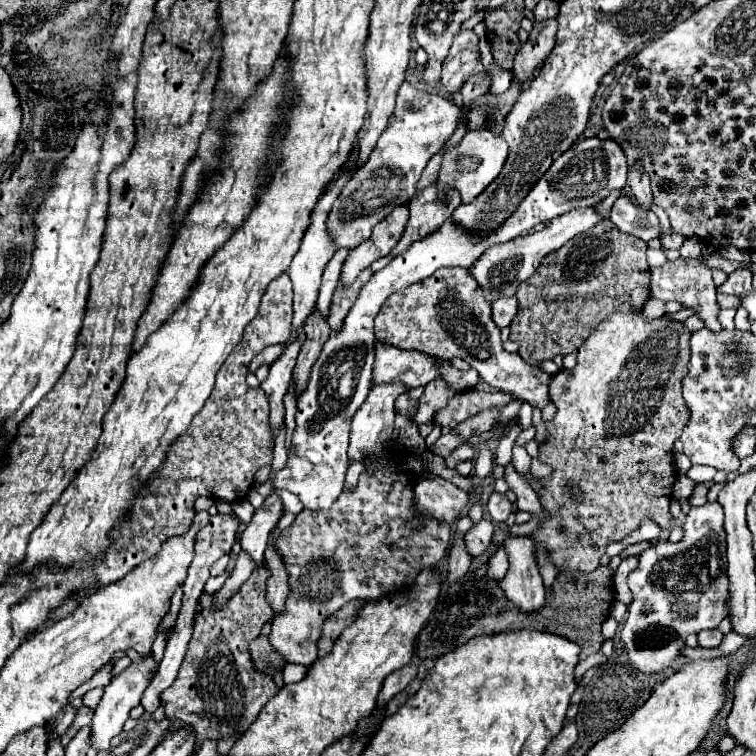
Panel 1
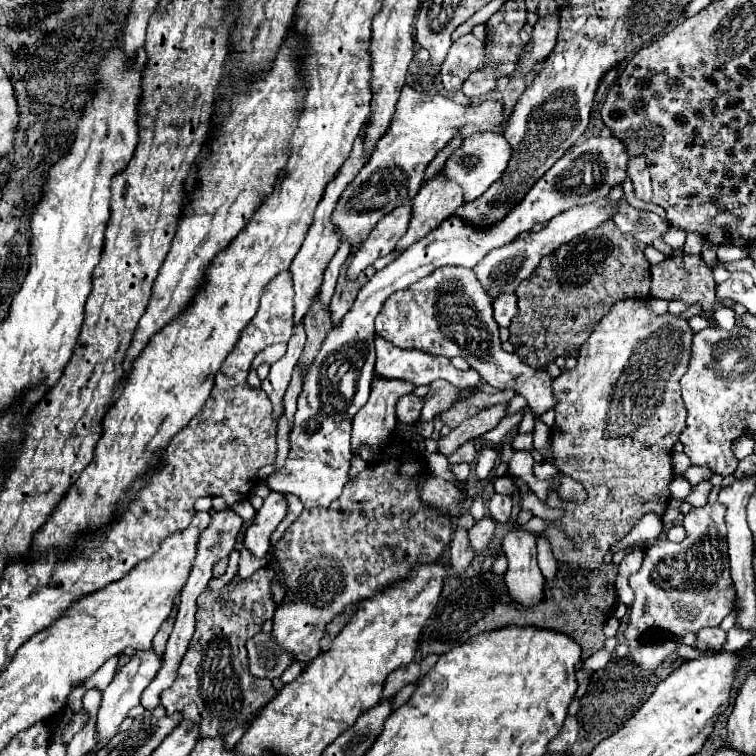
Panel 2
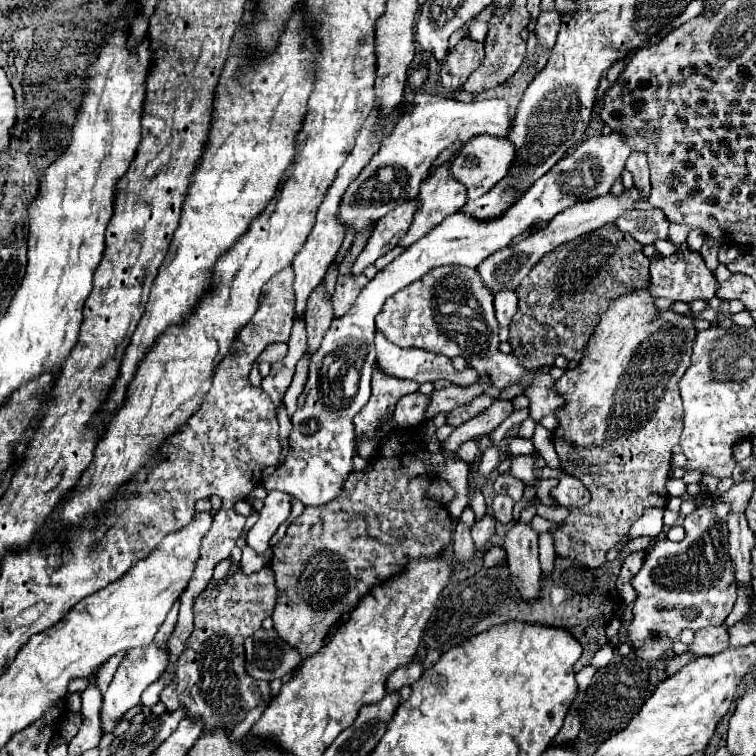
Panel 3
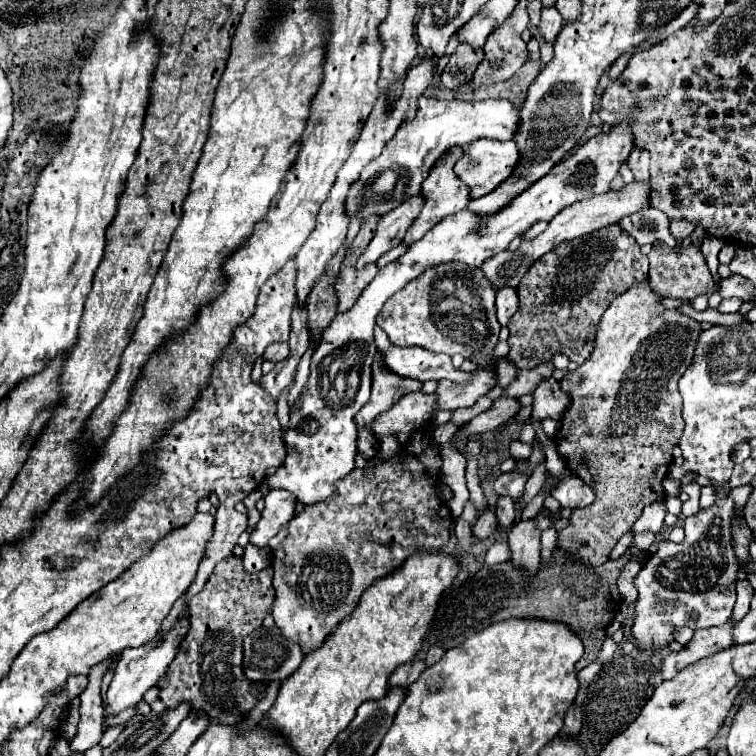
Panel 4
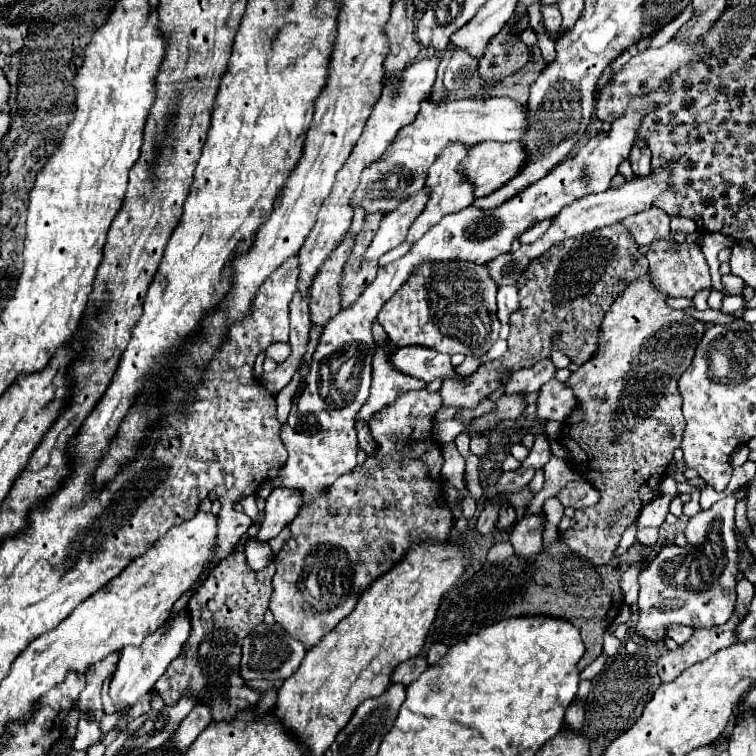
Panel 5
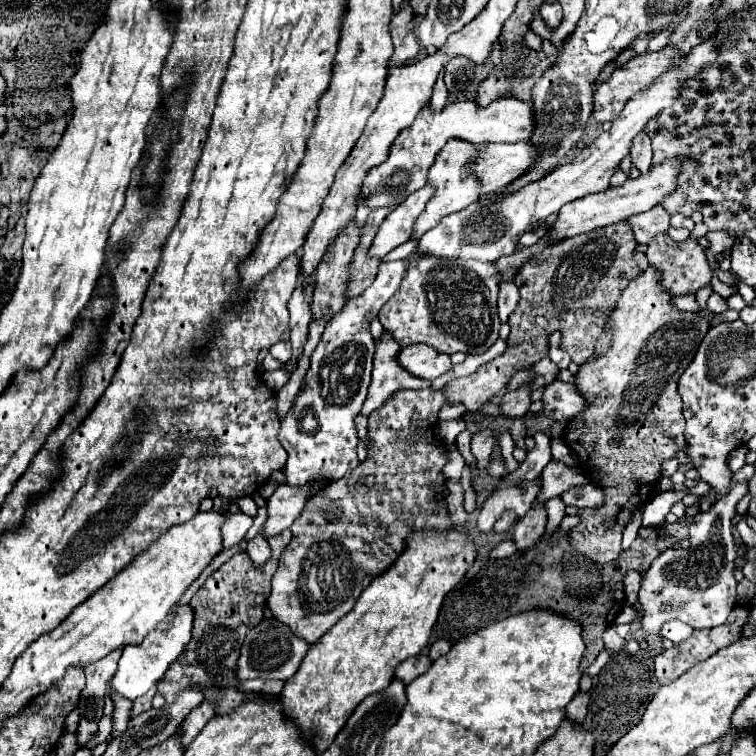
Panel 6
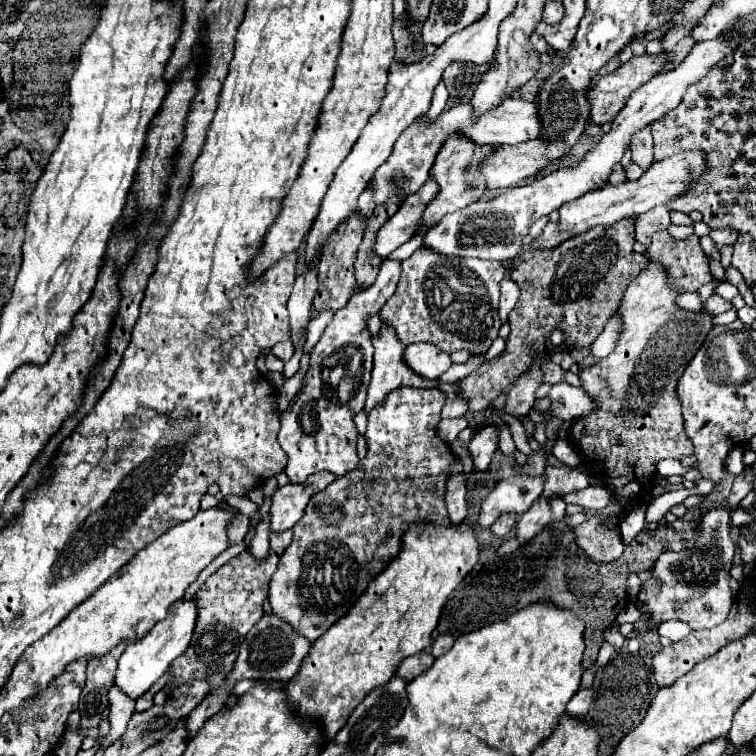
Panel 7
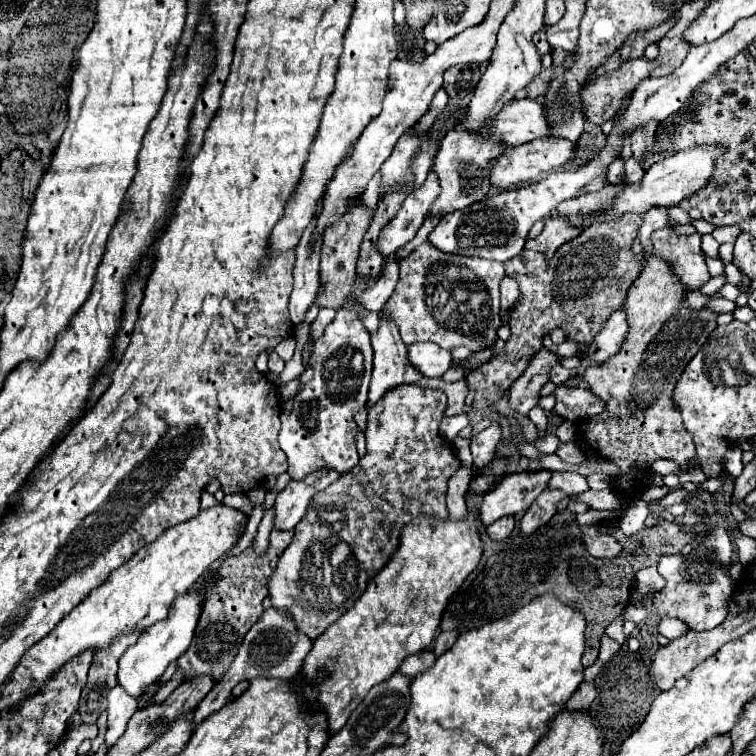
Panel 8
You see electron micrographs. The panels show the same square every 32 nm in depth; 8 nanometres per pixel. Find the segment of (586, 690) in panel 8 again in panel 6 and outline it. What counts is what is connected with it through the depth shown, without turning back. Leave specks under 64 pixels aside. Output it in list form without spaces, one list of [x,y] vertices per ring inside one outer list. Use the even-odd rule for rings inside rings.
[[[578,692],[574,696],[574,700],[566,706],[566,718],[572,722],[582,724],[586,712],[588,712],[588,704],[590,704],[590,694],[588,692]]]

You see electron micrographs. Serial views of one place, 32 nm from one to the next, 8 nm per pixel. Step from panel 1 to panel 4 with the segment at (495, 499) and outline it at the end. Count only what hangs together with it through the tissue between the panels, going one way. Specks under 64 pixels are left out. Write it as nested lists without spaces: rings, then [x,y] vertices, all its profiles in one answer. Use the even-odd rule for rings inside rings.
[[[500,496],[496,502],[496,516],[498,516],[498,524],[500,526],[512,526],[516,520],[516,512],[514,512],[514,502],[510,496]]]

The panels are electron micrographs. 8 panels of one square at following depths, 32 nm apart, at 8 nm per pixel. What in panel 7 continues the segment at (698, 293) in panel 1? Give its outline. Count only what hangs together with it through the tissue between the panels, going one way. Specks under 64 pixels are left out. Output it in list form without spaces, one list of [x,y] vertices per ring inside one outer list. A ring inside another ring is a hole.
[[[660,230],[652,236],[648,258],[664,264],[670,274],[670,282],[678,292],[696,292],[702,284],[712,280],[708,258],[704,256],[696,234],[676,240],[668,230]]]

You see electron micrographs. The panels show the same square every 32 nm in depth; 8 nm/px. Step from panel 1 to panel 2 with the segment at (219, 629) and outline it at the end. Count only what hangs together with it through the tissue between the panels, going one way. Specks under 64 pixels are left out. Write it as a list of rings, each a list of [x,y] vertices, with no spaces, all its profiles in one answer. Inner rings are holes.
[[[262,568],[234,586],[228,582],[220,592],[204,590],[196,600],[194,636],[180,662],[174,684],[160,698],[166,714],[180,712],[184,720],[196,722],[200,738],[226,736],[238,722],[246,722],[250,712],[266,706],[276,694],[268,678],[254,678],[250,674],[246,656],[246,640],[260,632],[264,620],[270,620],[274,614],[272,578],[274,570]]]

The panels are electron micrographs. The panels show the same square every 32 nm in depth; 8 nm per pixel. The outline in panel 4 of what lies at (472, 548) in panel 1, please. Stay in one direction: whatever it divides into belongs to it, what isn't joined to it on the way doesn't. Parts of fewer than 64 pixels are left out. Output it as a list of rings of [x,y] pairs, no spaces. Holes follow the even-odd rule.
[[[486,508],[486,512],[478,516],[478,520],[476,520],[472,532],[474,532],[476,538],[482,540],[482,538],[488,538],[494,530],[496,530],[496,514],[494,514],[494,510]]]

